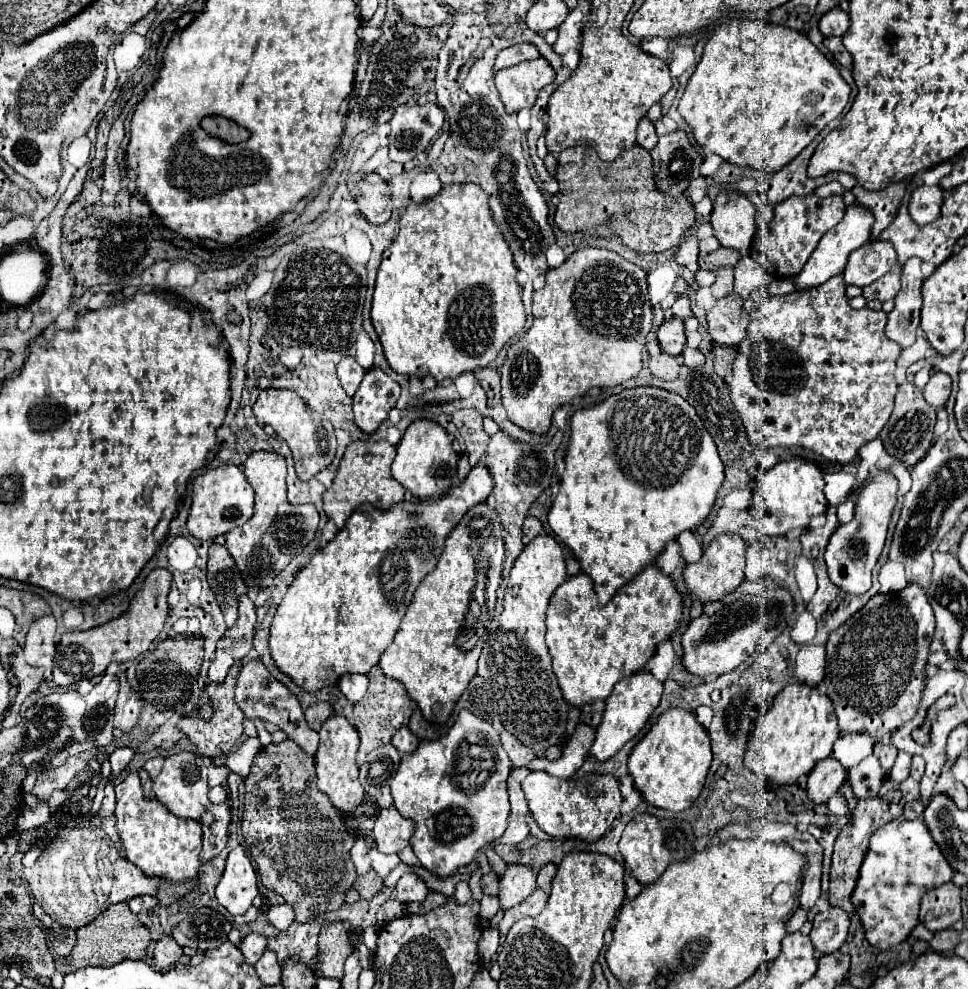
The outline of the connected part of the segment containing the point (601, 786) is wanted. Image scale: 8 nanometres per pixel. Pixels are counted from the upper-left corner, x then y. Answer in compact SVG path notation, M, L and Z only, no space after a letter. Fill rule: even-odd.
M537 771L529 773L523 779L521 787L535 823L553 839L583 839L587 843L601 839L619 817L619 807L623 801L619 793L619 781L613 775L593 773L571 781Z

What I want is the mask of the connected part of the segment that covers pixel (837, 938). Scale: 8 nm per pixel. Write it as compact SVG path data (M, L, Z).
M827 907L823 913L817 913L813 919L811 943L817 955L829 955L843 947L849 931L849 917L839 907Z

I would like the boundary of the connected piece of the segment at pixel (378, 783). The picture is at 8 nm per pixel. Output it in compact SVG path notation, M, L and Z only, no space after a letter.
M381 745L371 751L365 763L359 767L359 781L363 789L375 797L379 807L391 807L393 797L389 793L389 783L399 769L399 753L393 745Z

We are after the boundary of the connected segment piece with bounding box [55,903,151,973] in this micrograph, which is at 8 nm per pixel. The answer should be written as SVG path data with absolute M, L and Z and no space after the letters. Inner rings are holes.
M117 903L117 905L109 907L107 911L103 911L95 921L87 923L85 927L81 927L77 931L75 949L65 959L55 957L55 969L59 973L71 973L71 971L77 971L77 969L83 969L83 967L89 967L89 965L111 967L115 963L127 961L127 959L139 961L139 959L145 959L145 955L147 955L145 951L147 951L149 941L151 941L149 929L137 919L137 915L131 913L129 905Z

